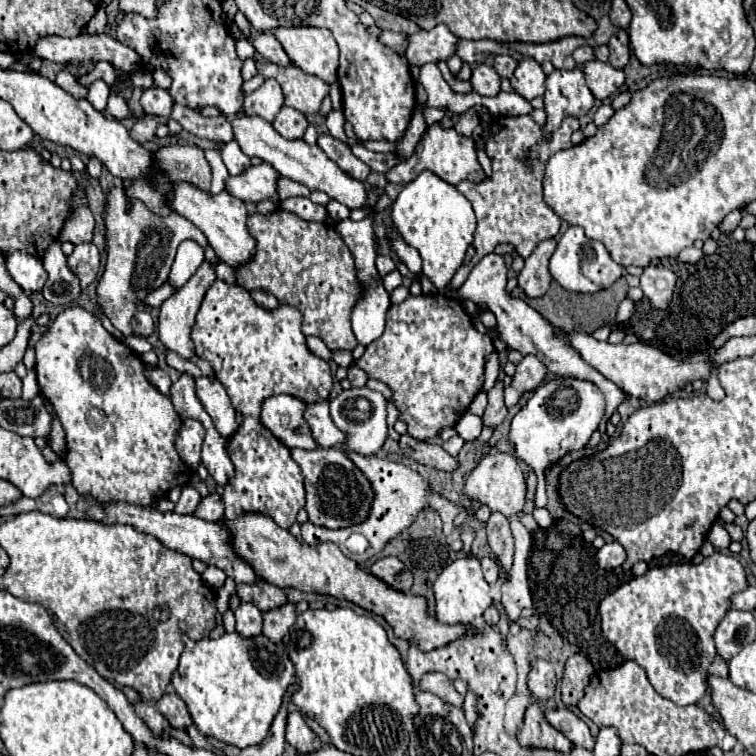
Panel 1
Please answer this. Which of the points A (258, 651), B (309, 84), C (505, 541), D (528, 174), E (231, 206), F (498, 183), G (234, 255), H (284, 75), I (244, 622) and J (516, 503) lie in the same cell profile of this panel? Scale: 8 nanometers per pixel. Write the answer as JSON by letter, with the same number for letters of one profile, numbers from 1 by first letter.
{"A":1,"B":2,"C":3,"D":4,"E":5,"F":4,"G":5,"H":2,"I":6,"J":7}

